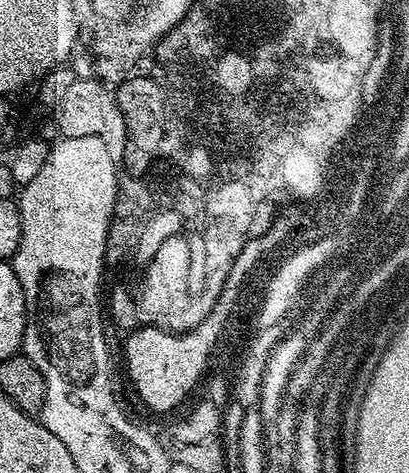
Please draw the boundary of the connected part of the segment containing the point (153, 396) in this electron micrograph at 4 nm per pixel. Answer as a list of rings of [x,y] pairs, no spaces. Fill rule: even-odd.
[[[217,305],[200,326],[187,332],[173,332],[156,324],[144,324],[131,331],[124,342],[124,362],[128,365],[128,378],[136,394],[152,410],[172,410],[205,377],[204,369],[210,366],[206,356],[224,322],[226,308]]]

